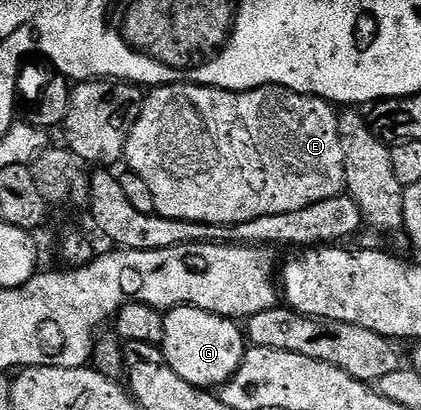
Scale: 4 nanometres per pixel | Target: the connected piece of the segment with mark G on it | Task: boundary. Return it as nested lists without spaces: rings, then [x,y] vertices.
[[[175,307],[164,312],[163,341],[159,345],[167,365],[191,385],[217,389],[239,369],[247,350],[247,339],[236,322],[194,307]]]

